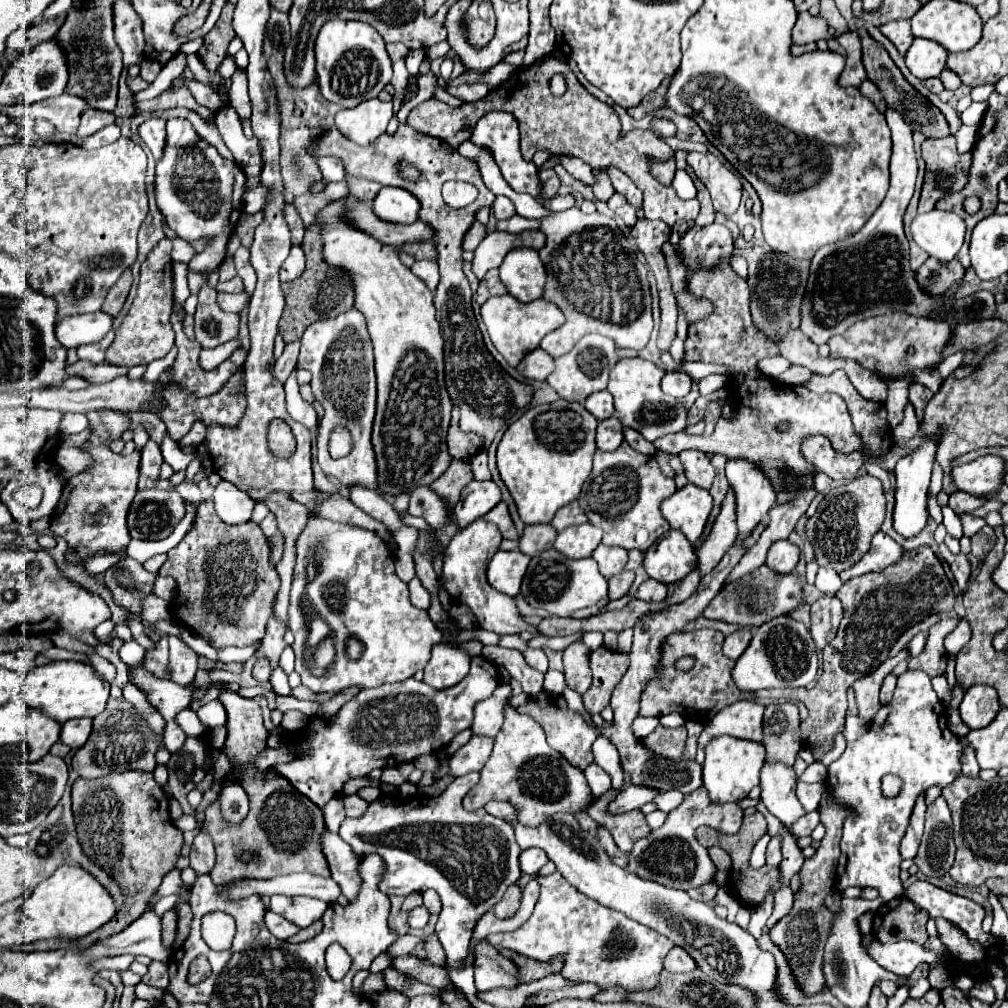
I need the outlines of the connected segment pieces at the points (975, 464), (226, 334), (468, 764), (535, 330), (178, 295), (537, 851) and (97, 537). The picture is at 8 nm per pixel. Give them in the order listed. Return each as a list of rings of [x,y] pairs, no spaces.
[[[981,456],[965,466],[953,468],[951,476],[959,490],[975,496],[991,496],[1003,486],[1005,460],[999,456]]]
[[[203,284],[195,312],[195,338],[202,348],[215,348],[237,338],[239,316],[227,314],[217,306],[217,292]]]
[[[473,736],[463,748],[459,748],[451,758],[449,758],[449,774],[465,776],[469,772],[481,770],[491,756],[493,750],[493,740],[485,736]]]
[[[511,294],[489,298],[481,306],[481,316],[483,316],[483,322],[487,326],[487,332],[491,336],[493,346],[509,362],[509,366],[517,366],[527,352],[535,350],[539,346],[539,342],[549,332],[557,330],[565,322],[563,312],[555,304],[551,304],[551,302],[543,300],[543,298],[525,304],[525,302],[519,302],[517,298],[513,298]]]
[[[173,262],[173,306],[177,312],[183,312],[185,300],[191,296],[187,288],[187,264],[185,262]]]
[[[527,848],[521,852],[521,858],[519,858],[521,872],[531,874],[531,876],[535,876],[547,862],[549,862],[549,858],[541,848]]]
[[[87,444],[87,450],[93,454],[93,466],[67,480],[61,500],[51,514],[51,532],[69,542],[73,550],[69,558],[75,562],[81,562],[89,554],[119,552],[129,544],[127,514],[137,492],[141,462],[141,450],[133,450],[129,456],[115,454],[109,446]]]

